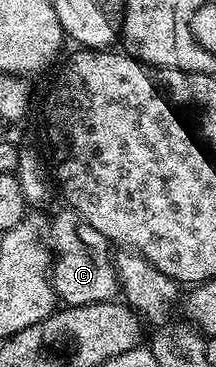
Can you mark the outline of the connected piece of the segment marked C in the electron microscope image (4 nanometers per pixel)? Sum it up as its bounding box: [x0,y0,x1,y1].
[48,207,120,308]

